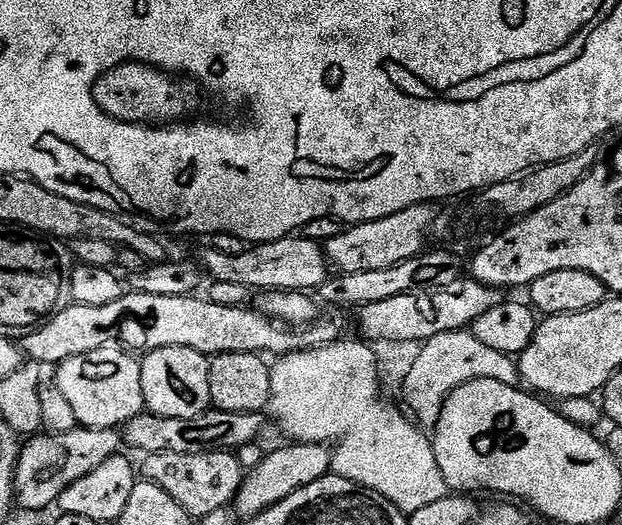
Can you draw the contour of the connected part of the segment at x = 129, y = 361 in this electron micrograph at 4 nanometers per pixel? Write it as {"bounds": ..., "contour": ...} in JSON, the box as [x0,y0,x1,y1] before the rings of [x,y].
{"bounds":[53,346,144,430],"contour":[[[106,346],[58,363],[57,370],[59,370],[59,375],[53,378],[54,385],[59,386],[64,396],[69,399],[69,404],[73,407],[73,413],[76,414],[80,427],[114,430],[126,426],[129,420],[133,420],[133,416],[144,413],[141,362],[134,353],[117,346]]]}

